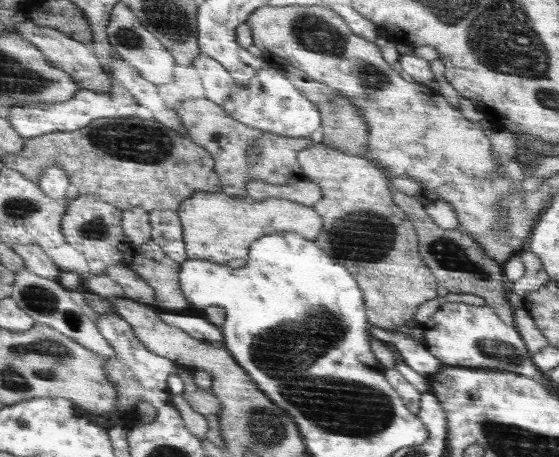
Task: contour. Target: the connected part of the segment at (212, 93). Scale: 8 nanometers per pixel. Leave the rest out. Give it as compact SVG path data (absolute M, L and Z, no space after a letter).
M201 55L195 67L203 75L203 91L209 101L217 103L232 119L248 127L268 131L283 137L307 137L321 129L321 115L317 107L301 94L289 78L275 66L261 69L247 86L239 86L233 75L213 58Z

